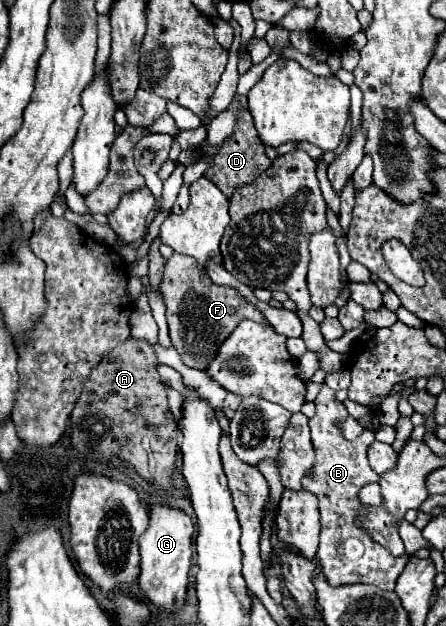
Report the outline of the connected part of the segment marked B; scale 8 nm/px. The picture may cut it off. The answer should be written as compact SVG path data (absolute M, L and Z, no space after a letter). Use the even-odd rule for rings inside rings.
M328 386L320 388L316 396L316 416L310 420L310 434L312 446L316 452L316 464L312 468L314 476L304 476L304 490L312 492L318 498L318 512L320 512L320 548L316 554L316 564L328 578L332 586L344 584L374 584L382 590L394 590L398 576L402 574L408 556L392 556L374 540L360 540L364 544L364 552L358 560L350 560L344 550L344 542L348 538L356 538L356 518L364 504L360 502L358 494L364 484L380 482L380 476L368 464L368 446L375 440L375 434L365 429L356 440L344 440L342 432L334 426L334 422L342 416L348 416L342 402L334 400L334 390Z

